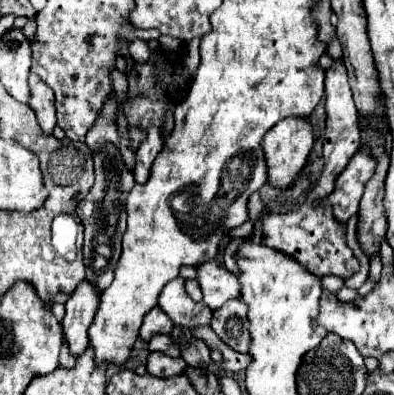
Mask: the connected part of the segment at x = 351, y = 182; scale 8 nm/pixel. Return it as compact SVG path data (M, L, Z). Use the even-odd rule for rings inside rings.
M360 147L358 153L354 153L350 163L346 165L346 169L338 175L332 195L328 195L322 203L332 205L334 217L340 223L346 223L350 217L358 213L364 185L374 175L374 169L374 159L370 157L370 153L366 153L366 149Z

